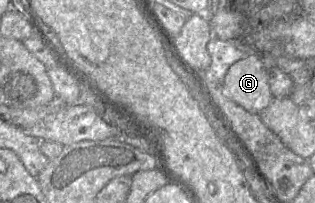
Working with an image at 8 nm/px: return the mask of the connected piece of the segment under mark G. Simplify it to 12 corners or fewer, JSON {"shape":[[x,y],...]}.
{"shape":[[254,52],[227,71],[223,93],[250,113],[273,101],[272,60]]}

